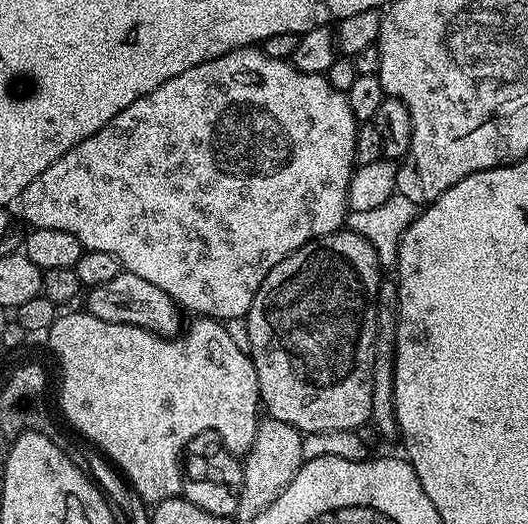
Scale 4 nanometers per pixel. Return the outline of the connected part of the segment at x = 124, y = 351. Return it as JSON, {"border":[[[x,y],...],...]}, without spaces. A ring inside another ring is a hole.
{"border":[[[81,309],[81,311],[69,311],[66,315],[65,312],[58,314],[57,320],[49,326],[47,332],[49,347],[57,354],[57,363],[61,366],[61,411],[65,414],[66,421],[79,434],[86,435],[94,443],[92,446],[124,476],[137,496],[144,499],[146,504],[149,505],[163,501],[167,497],[182,494],[185,447],[196,435],[204,431],[213,431],[221,436],[221,444],[232,455],[244,457],[249,454],[250,449],[253,447],[257,424],[263,415],[257,370],[249,352],[239,349],[239,345],[235,345],[235,340],[231,338],[231,333],[227,333],[224,322],[204,317],[197,317],[192,321],[194,323],[190,327],[188,324],[183,333],[178,334],[176,337],[166,337],[164,335],[155,335],[153,332],[135,325],[103,321],[99,317],[89,314],[88,310]]]}

